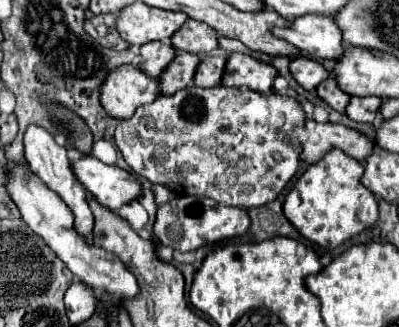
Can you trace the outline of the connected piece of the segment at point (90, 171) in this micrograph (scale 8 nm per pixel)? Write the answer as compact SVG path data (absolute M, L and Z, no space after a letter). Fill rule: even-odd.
M84 154L72 162L74 176L108 210L116 210L134 198L140 198L140 182L118 166L106 166L98 158Z

